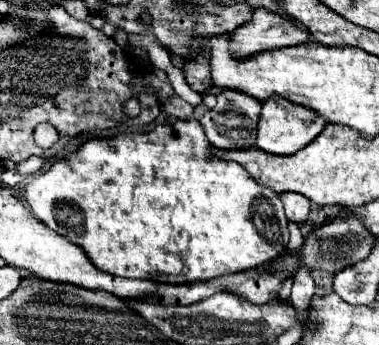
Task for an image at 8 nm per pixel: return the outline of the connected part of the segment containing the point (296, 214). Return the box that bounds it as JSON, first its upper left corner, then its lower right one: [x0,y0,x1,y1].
[279,192,311,224]

